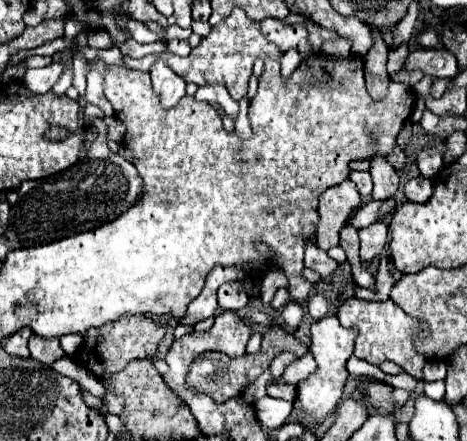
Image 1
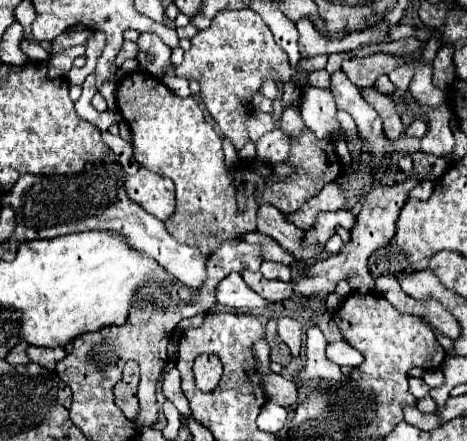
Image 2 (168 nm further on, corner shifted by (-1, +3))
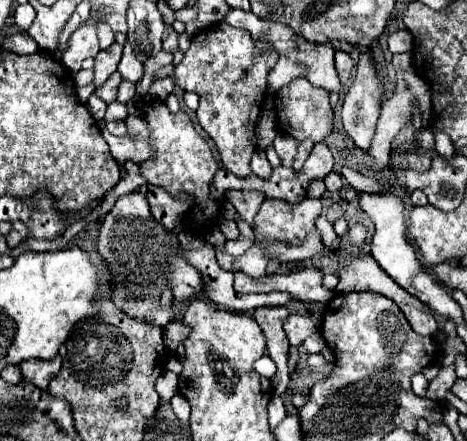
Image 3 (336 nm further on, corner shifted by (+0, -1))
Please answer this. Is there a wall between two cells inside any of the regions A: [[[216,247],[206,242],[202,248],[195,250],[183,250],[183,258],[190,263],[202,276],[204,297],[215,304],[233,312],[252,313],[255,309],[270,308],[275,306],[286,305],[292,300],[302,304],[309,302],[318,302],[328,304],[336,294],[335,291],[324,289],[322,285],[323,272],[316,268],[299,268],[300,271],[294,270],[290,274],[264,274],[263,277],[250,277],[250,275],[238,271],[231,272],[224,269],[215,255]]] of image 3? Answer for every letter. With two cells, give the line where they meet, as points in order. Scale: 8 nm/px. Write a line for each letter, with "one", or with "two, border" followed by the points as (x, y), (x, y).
A: two, border (233, 272), (232, 286), (238, 293), (262, 293), (279, 290), (287, 293), (292, 299)

